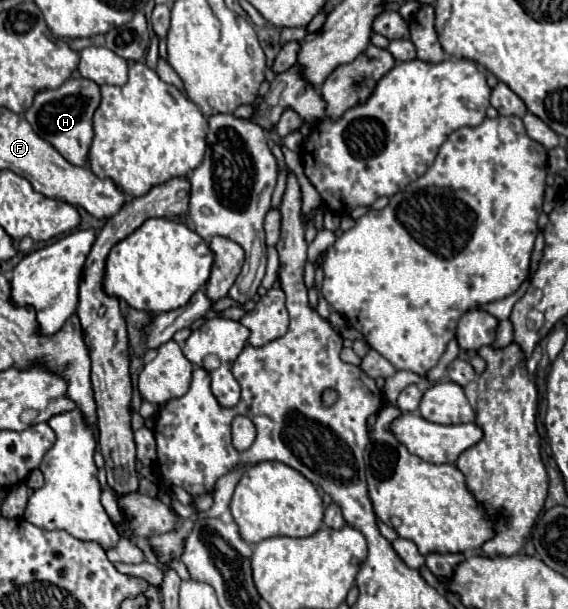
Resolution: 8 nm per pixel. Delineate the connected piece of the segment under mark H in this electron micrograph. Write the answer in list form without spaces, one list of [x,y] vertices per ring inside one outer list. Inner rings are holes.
[[[72,77],[64,85],[56,89],[44,89],[36,93],[32,107],[24,113],[28,123],[34,127],[34,131],[54,145],[62,157],[66,157],[72,165],[84,167],[88,165],[88,149],[94,137],[92,131],[92,115],[100,105],[100,87],[84,77]]]

